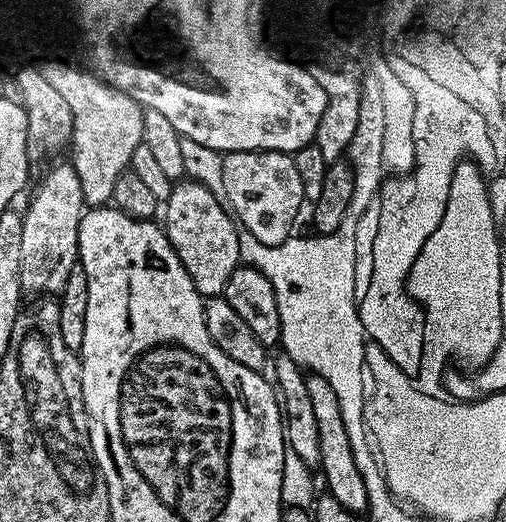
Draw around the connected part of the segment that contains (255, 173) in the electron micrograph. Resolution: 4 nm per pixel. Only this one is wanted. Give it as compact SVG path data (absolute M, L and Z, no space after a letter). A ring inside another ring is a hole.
M240 151L223 156L225 200L237 224L247 229L260 243L279 245L295 232L293 219L304 202L300 174L289 153Z

